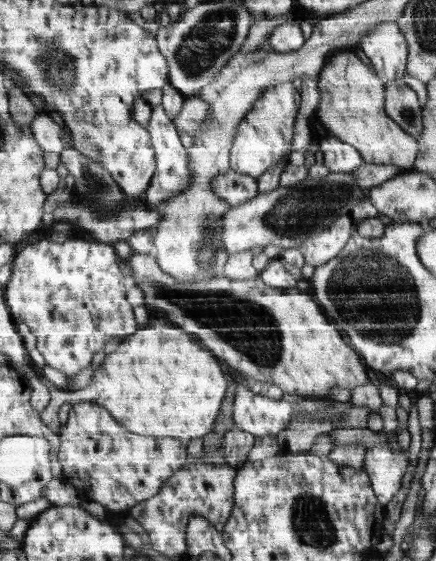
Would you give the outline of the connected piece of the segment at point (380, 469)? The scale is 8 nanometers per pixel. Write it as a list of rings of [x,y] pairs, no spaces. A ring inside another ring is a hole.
[[[388,438],[388,448],[379,444],[366,447],[363,467],[371,478],[371,487],[376,491],[377,499],[382,508],[386,507],[401,491],[403,477],[407,473],[409,459],[403,454],[391,452]]]

